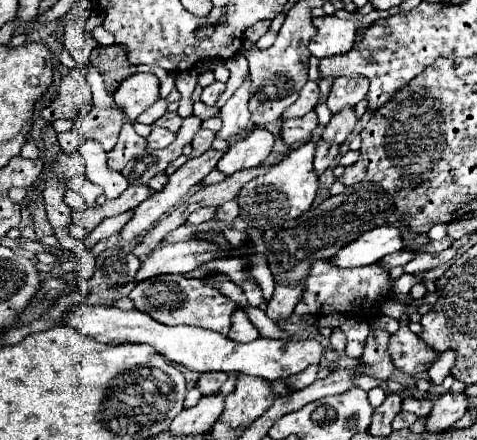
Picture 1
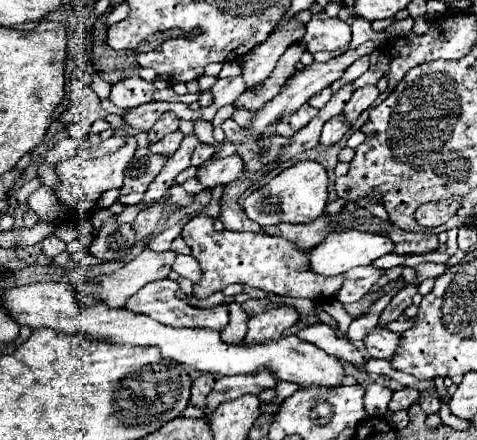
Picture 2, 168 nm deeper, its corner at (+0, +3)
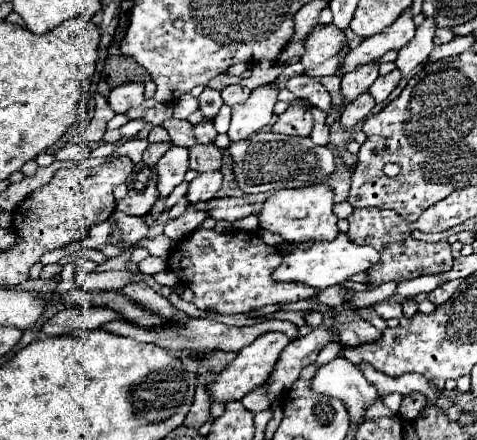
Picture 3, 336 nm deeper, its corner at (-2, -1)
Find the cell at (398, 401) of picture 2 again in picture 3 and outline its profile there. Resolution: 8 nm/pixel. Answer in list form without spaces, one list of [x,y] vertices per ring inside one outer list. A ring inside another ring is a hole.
[[[413,392],[413,394],[409,394],[409,396],[403,398],[401,408],[399,408],[399,414],[401,414],[403,418],[407,418],[407,420],[413,420],[413,418],[421,412],[421,408],[427,406],[427,402],[429,402],[427,396],[423,396],[423,394],[419,394],[419,392]]]

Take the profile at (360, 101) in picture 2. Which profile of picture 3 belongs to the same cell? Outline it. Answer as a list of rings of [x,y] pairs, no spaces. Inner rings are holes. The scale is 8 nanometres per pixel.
[[[393,70],[391,74],[387,74],[387,76],[379,76],[371,86],[369,86],[369,94],[371,94],[371,98],[375,100],[375,104],[381,104],[393,90],[395,90],[395,86],[399,84],[399,80],[401,80],[401,74],[399,74],[399,70]]]

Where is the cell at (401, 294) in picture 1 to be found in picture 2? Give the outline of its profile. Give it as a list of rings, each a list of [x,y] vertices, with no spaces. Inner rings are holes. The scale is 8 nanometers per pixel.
[[[377,326],[377,328],[373,328],[373,332],[369,332],[369,336],[365,336],[363,342],[365,342],[369,356],[381,358],[381,360],[391,360],[397,350],[399,338],[401,338],[399,334]]]

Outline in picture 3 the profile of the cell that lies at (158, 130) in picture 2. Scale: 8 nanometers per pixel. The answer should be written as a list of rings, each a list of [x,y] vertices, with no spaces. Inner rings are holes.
[[[157,142],[157,144],[149,144],[147,146],[147,150],[143,152],[143,162],[147,164],[147,166],[155,166],[157,164],[157,160],[167,152],[171,148],[171,144],[167,144],[167,142]]]

